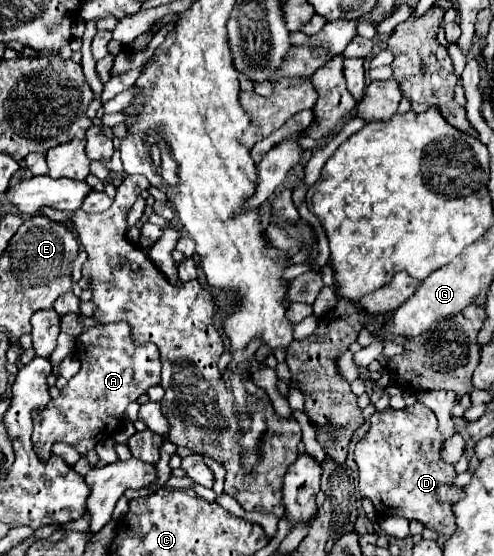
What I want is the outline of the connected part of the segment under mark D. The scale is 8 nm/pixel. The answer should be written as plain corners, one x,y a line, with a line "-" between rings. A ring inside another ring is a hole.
416,401
404,409
386,407
384,411
376,411
370,418
370,431
356,443
354,461
358,465
358,483
360,495
372,501
374,509
380,513
382,519
400,515
410,521
420,521
426,529
432,529
444,537
454,535
454,503
462,499
462,487
454,487
456,471
454,465
442,461
440,447
444,443
442,433
438,431
438,419
432,409
424,403

